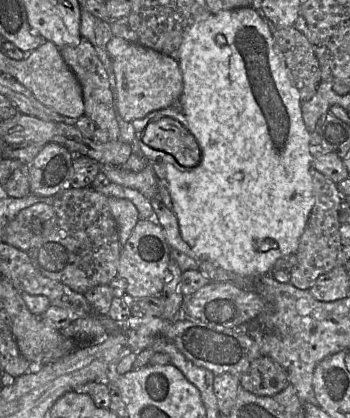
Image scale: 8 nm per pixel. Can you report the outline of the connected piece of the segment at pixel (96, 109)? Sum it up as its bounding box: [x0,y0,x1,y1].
[59,37,120,141]

